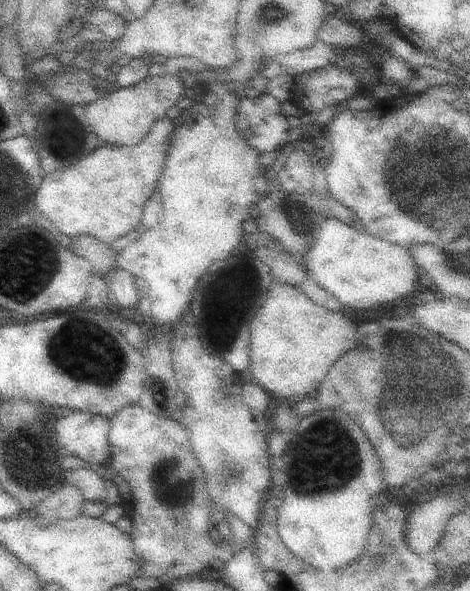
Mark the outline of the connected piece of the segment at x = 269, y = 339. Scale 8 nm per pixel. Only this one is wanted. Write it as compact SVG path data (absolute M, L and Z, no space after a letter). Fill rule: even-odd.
M275 277L272 278L272 292L268 294L268 298L270 300L262 306L262 310L256 314L252 322L250 377L276 400L287 399L290 402L298 402L306 398L306 394L317 392L334 362L342 358L342 354L354 350L360 344L358 327L344 311L328 311L312 302L298 286L290 286Z

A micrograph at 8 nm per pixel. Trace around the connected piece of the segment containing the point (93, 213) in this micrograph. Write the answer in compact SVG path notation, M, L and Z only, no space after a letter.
M166 116L158 120L148 136L135 146L106 144L72 163L58 176L43 174L42 186L35 198L38 210L64 234L64 241L92 234L100 242L112 245L140 227L144 206L158 191L170 154L170 140L176 130L173 120Z

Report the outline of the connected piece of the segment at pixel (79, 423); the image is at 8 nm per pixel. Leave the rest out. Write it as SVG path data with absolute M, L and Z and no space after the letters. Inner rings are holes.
M74 411L64 418L56 418L54 434L56 434L56 442L66 452L66 455L74 454L88 464L106 466L110 462L110 428L111 420L100 414Z

